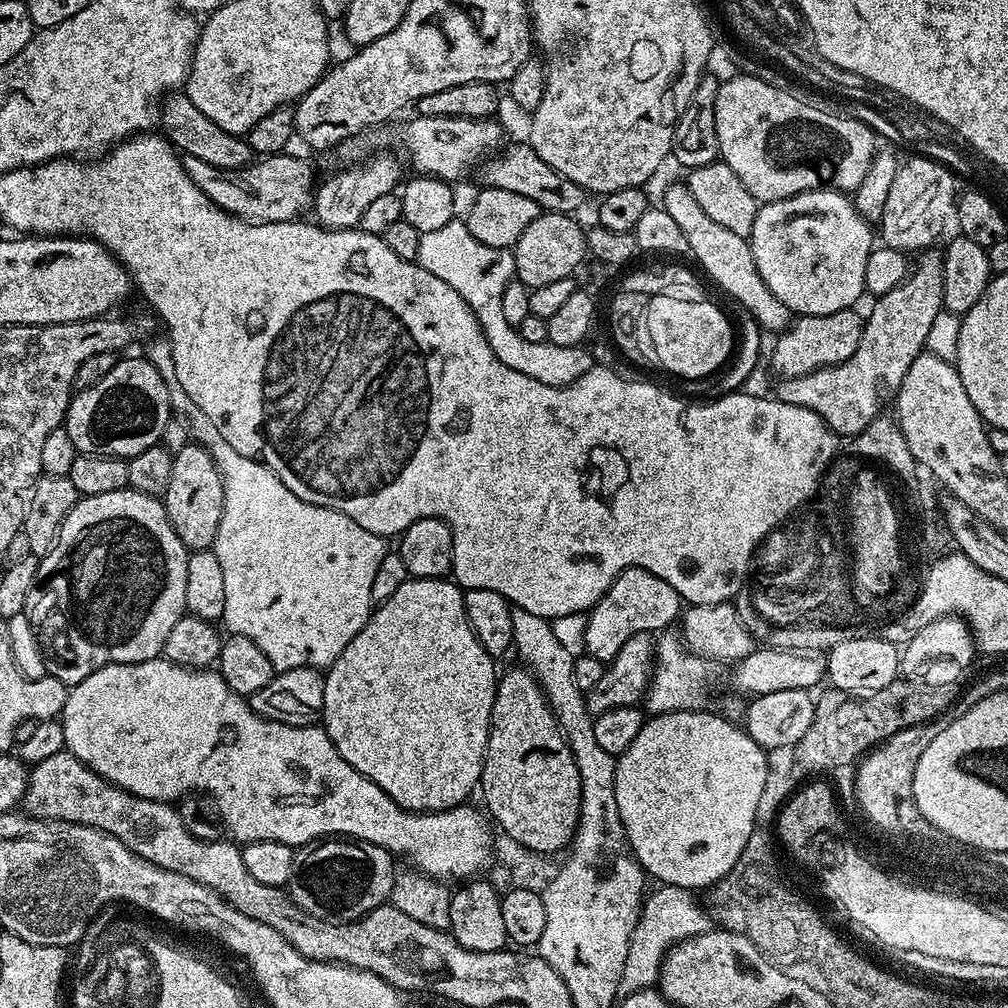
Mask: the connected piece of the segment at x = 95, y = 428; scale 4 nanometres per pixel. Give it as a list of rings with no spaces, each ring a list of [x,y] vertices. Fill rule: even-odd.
[[[132,356],[129,360],[117,359],[115,366],[101,380],[94,382],[94,386],[76,392],[69,399],[68,412],[62,426],[66,434],[70,434],[70,442],[74,442],[77,453],[85,456],[117,456],[129,461],[142,454],[142,450],[163,441],[166,426],[174,416],[168,387],[156,367],[147,358],[137,356]]]

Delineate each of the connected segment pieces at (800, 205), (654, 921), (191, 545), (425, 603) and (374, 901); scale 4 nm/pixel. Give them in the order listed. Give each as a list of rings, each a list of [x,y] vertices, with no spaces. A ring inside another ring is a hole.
[[[831,186],[815,188],[813,192],[799,192],[797,196],[760,204],[756,209],[754,230],[750,237],[754,262],[762,282],[784,303],[793,314],[817,316],[834,314],[843,308],[853,307],[859,296],[865,295],[866,258],[874,247],[874,228],[858,214],[851,195],[837,192]]]
[[[661,885],[657,889],[647,895],[631,935],[629,949],[626,950],[626,963],[615,992],[618,1002],[657,983],[664,957],[674,945],[711,929],[712,920],[707,909],[700,906],[689,889],[672,885]]]
[[[189,442],[174,453],[170,486],[166,486],[162,499],[168,520],[189,550],[203,552],[215,545],[224,509],[224,479],[220,477],[214,458],[202,445]]]
[[[409,578],[402,582],[402,586],[398,586],[398,590],[394,590],[394,594],[390,594],[390,598],[382,601],[373,611],[366,626],[362,626],[362,630],[358,630],[358,634],[350,638],[350,646],[346,646],[346,650],[338,654],[332,667],[327,669],[324,677],[322,727],[334,742],[338,754],[342,754],[342,758],[346,758],[346,762],[354,766],[358,774],[386,790],[386,794],[390,794],[390,798],[394,798],[398,806],[402,806],[408,812],[443,812],[445,808],[455,808],[456,805],[465,803],[471,792],[473,795],[477,791],[484,758],[488,755],[488,727],[492,721],[492,707],[498,683],[496,664],[497,661],[485,650],[482,642],[478,642],[466,618],[464,592],[459,584],[448,578]]]
[[[321,838],[311,844],[299,845],[295,854],[294,874],[286,891],[306,914],[348,924],[351,920],[362,919],[370,910],[389,903],[398,867],[392,853],[382,846],[351,838]]]

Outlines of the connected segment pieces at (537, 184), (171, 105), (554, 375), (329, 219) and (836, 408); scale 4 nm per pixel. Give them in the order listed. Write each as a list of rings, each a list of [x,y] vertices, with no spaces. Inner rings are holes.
[[[527,142],[521,144],[509,143],[503,150],[491,155],[483,161],[478,168],[480,184],[486,188],[497,188],[498,190],[511,190],[513,194],[523,194],[525,198],[531,198],[538,202],[541,210],[546,212],[566,212],[576,214],[576,211],[584,204],[586,193],[579,188],[570,178],[558,174],[554,166],[546,166],[542,158],[532,149]]]
[[[175,92],[164,98],[160,109],[160,124],[165,139],[184,156],[200,158],[202,162],[224,172],[233,172],[236,168],[244,168],[253,163],[254,153],[247,139],[235,132],[222,130],[189,100],[187,93]]]
[[[453,218],[442,226],[442,230],[430,230],[420,234],[416,260],[434,278],[442,278],[446,286],[454,286],[458,294],[470,306],[474,318],[482,326],[482,334],[486,334],[486,342],[490,342],[490,350],[494,350],[494,358],[510,366],[510,370],[518,370],[518,374],[527,374],[546,386],[566,386],[586,370],[594,366],[592,356],[584,346],[564,346],[564,368],[560,368],[560,346],[555,348],[536,348],[538,342],[526,342],[519,330],[513,330],[503,316],[502,297],[506,286],[515,277],[516,258],[511,248],[495,248],[486,246],[486,242],[478,242],[474,234],[470,234],[467,223],[463,219]]]
[[[373,151],[367,158],[345,167],[344,172],[332,176],[321,183],[314,192],[315,223],[322,228],[332,230],[346,230],[355,228],[360,223],[362,213],[382,194],[396,192],[401,187],[400,160],[392,152]],[[324,184],[324,185],[323,185]]]
[[[924,250],[919,253],[920,265],[913,267],[904,283],[894,286],[890,294],[875,297],[872,313],[867,313],[858,350],[846,362],[829,368],[816,368],[810,374],[790,376],[779,381],[775,399],[814,410],[840,438],[856,436],[876,416],[881,415],[880,391],[895,393],[910,362],[925,351],[926,334],[934,318],[944,307],[942,302],[942,266],[944,257],[939,251]]]

